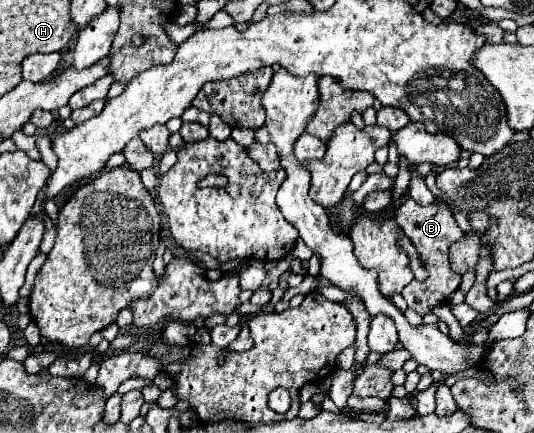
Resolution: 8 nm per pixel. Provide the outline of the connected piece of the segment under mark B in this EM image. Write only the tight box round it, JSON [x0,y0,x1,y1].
[396,197,464,315]

